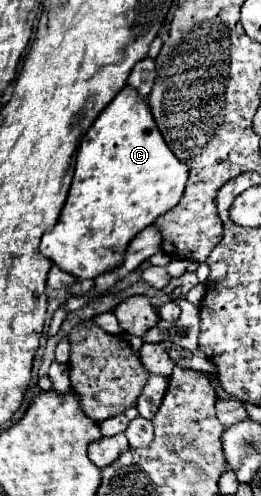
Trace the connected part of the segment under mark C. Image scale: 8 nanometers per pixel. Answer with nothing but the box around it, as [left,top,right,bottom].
[39,87,187,279]

